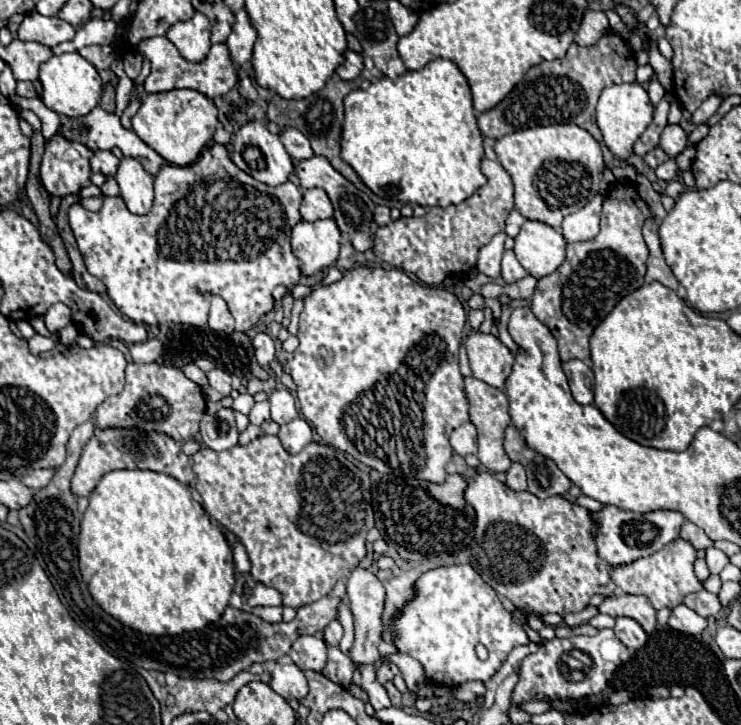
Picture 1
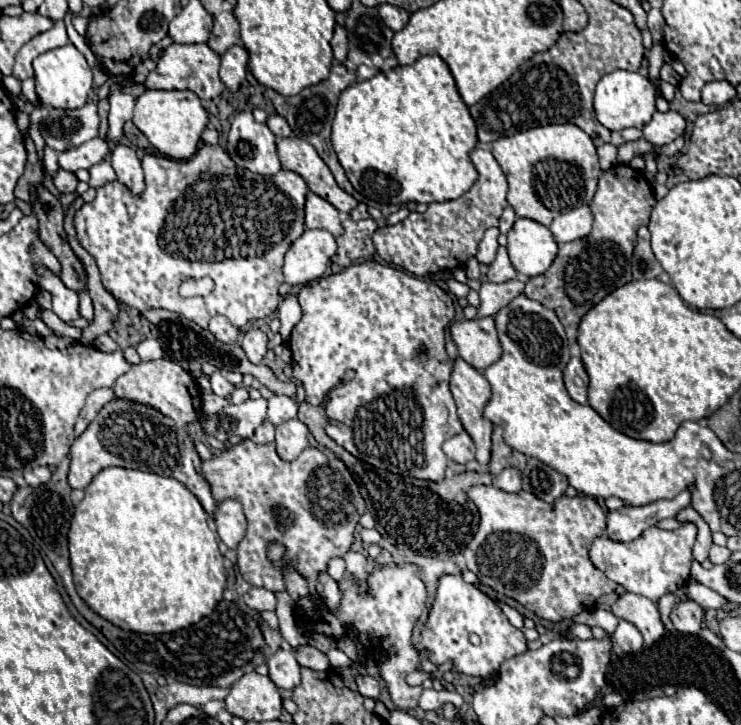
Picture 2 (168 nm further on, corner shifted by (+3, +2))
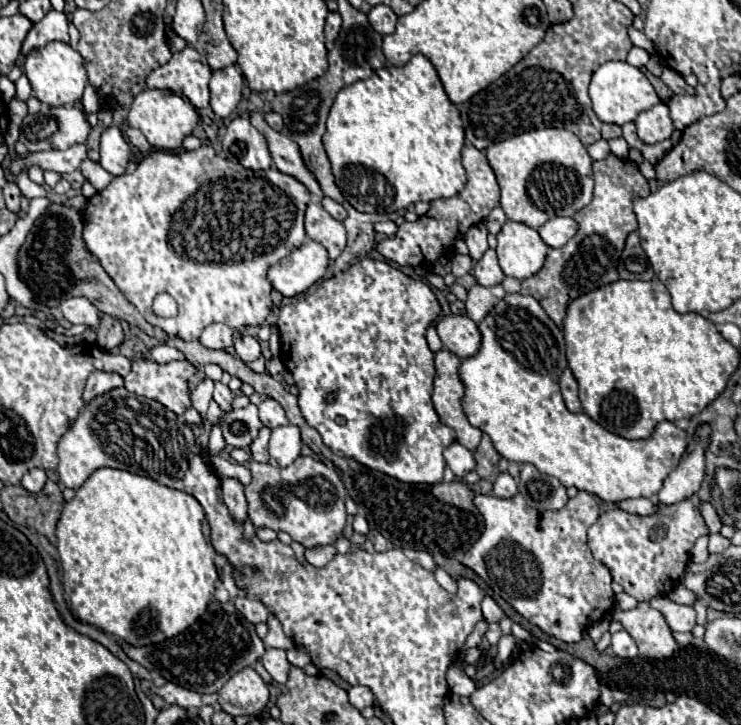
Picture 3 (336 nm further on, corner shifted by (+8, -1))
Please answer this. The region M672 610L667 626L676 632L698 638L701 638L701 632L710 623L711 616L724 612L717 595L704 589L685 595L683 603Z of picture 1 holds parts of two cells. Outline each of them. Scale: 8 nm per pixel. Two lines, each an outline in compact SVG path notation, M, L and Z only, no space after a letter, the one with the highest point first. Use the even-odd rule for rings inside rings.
M704 589L685 595L685 597L683 597L683 603L685 603L685 606L688 606L688 608L691 608L691 610L697 612L699 616L703 616L703 618L708 620L712 619L711 616L715 616L715 614L719 614L719 612L724 612L717 595Z
M685 603L675 606L672 610L673 614L668 620L668 627L676 632L701 638L701 632L705 630L705 626L710 623L710 620L699 616L697 612L685 606Z

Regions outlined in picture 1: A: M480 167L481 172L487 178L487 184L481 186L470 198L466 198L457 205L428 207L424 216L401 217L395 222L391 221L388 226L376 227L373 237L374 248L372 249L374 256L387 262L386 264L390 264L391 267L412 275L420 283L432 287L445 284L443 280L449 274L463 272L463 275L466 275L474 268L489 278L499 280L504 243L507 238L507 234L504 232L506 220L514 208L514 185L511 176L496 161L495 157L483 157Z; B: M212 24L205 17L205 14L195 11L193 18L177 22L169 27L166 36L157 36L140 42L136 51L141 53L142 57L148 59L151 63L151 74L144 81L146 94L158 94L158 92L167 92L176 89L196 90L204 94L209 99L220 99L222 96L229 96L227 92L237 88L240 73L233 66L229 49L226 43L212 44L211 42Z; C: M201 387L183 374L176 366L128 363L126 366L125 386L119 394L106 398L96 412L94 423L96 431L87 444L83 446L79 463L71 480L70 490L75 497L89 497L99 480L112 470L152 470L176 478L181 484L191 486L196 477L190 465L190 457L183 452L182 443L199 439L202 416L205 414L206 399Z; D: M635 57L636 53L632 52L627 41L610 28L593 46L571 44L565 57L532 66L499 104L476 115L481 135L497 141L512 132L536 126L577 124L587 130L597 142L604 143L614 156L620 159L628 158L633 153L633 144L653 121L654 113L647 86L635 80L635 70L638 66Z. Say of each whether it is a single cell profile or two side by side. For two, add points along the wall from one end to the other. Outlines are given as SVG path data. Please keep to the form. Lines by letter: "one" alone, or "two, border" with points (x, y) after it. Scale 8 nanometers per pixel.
A: two, border (503, 231), (496, 233), (478, 251), (476, 267)
B: two, border (166, 36), (178, 52), (188, 61), (199, 61), (208, 52), (212, 44)
C: two, border (96, 429), (110, 427), (140, 428), (146, 431), (166, 433), (180, 444)
D: two, border (635, 82), (612, 83), (607, 85), (598, 95), (595, 107), (595, 122), (604, 142)

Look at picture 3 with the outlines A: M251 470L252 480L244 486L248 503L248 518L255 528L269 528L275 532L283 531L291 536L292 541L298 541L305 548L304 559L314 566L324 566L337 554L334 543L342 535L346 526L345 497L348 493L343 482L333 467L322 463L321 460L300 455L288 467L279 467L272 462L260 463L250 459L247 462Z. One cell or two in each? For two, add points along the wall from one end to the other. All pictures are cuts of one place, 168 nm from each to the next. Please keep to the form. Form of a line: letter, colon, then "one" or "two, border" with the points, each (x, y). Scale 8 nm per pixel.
A: two, border (333, 544), (325, 543), (305, 548)

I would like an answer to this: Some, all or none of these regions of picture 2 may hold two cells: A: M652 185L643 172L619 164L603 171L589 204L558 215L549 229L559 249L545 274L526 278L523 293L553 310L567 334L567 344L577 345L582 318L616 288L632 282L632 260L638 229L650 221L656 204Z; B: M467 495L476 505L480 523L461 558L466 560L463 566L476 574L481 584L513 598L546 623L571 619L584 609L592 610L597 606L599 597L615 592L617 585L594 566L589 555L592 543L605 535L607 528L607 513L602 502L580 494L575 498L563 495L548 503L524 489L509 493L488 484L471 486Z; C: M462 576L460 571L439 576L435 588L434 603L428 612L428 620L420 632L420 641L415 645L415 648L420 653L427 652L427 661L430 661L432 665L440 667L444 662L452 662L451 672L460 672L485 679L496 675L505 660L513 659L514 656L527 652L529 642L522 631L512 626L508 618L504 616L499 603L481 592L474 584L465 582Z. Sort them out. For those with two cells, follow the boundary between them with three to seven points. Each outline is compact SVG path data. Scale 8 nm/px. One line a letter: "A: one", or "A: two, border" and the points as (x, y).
A: two, border (589, 204), (593, 218), (589, 234), (558, 244)
B: one
C: one

